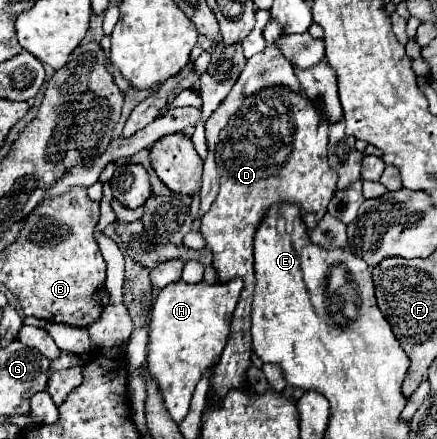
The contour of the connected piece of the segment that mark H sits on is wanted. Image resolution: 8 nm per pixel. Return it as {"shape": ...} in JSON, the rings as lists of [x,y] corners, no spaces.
{"shape":[[[241,279],[229,283],[171,283],[157,293],[149,313],[149,341],[145,367],[159,385],[163,405],[175,423],[181,423],[189,411],[191,395],[203,373],[217,361],[229,339],[231,315],[243,289]]]}

